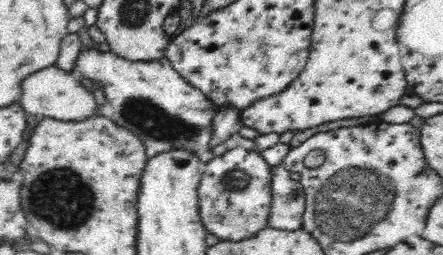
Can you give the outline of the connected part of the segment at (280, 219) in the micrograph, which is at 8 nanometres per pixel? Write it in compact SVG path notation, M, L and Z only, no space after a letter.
M283 165L270 167L271 201L267 224L274 228L295 229L301 226L304 191L299 181L292 180Z

